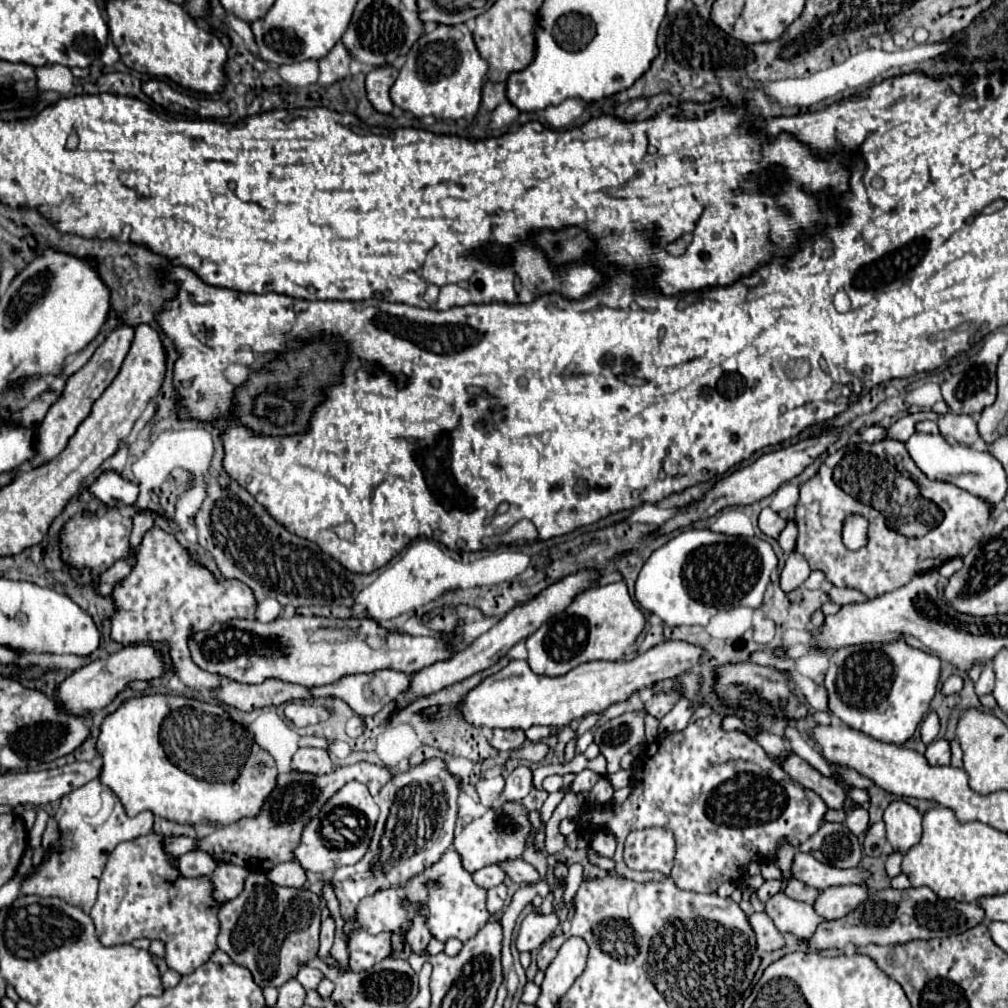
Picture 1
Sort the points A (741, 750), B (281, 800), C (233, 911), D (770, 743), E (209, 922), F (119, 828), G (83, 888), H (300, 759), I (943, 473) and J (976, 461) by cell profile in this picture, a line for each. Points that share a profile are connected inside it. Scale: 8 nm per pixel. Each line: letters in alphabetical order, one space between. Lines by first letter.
A
B
C
D
E
F G
H
I J

